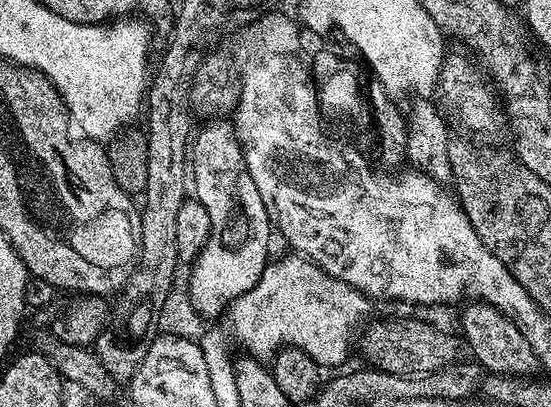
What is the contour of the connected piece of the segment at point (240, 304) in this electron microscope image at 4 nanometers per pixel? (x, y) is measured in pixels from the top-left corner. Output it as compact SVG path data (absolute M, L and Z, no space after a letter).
M288 254L282 260L274 259L266 263L263 274L247 294L243 294L227 313L227 320L233 323L233 332L237 340L253 358L269 358L282 348L302 348L322 369L329 370L341 364L349 356L349 335L353 327L369 312L370 297L355 290L347 282L327 274L312 260L300 254Z

